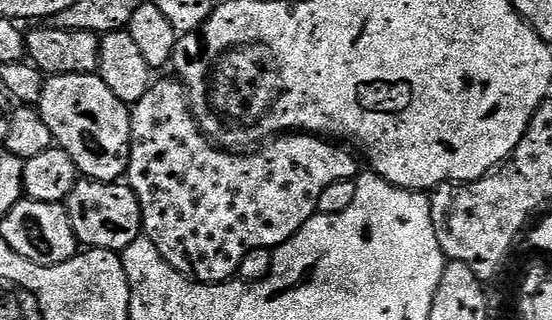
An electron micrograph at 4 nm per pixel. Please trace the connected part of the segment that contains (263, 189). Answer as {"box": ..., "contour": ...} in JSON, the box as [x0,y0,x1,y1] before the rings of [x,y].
{"box":[125,81,360,282],"contour":[[[155,81],[150,90],[133,103],[130,110],[130,167],[125,177],[140,200],[142,229],[145,237],[156,244],[156,252],[160,252],[172,268],[195,282],[229,282],[237,275],[248,252],[256,252],[256,248],[273,250],[296,236],[296,232],[300,232],[300,228],[318,213],[324,188],[340,180],[357,179],[360,167],[342,147],[345,145],[326,136],[305,132],[275,137],[253,152],[223,150],[215,146],[198,126],[190,110],[186,87],[181,81],[173,81]]]}

